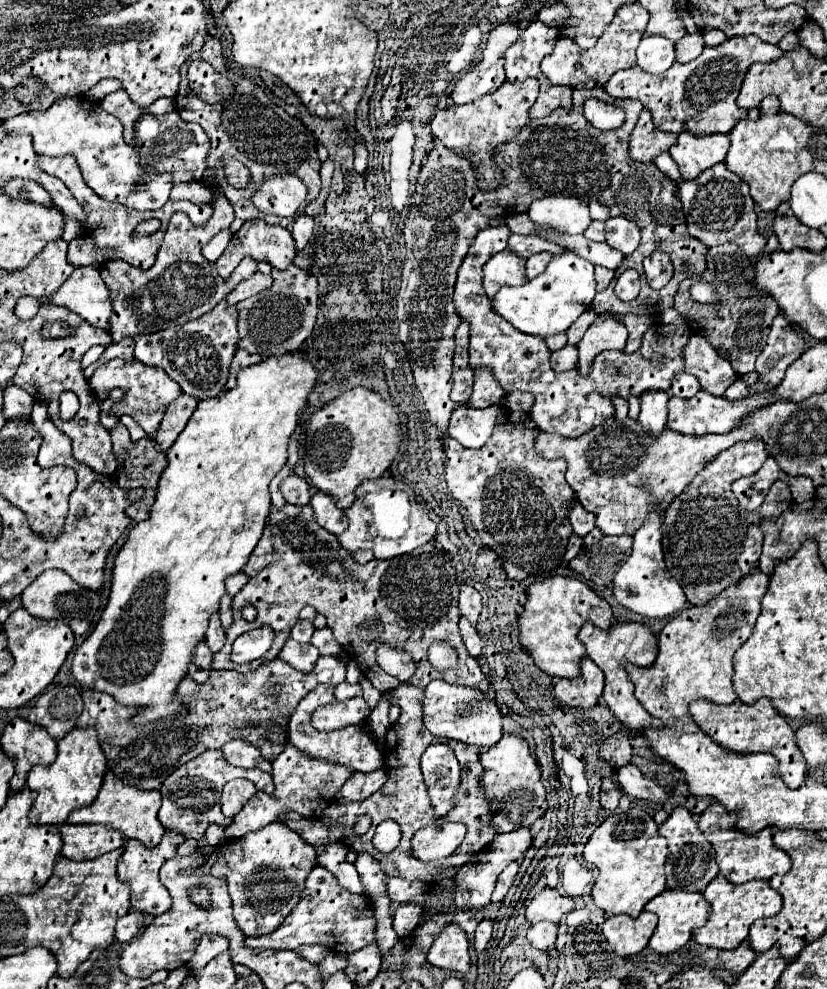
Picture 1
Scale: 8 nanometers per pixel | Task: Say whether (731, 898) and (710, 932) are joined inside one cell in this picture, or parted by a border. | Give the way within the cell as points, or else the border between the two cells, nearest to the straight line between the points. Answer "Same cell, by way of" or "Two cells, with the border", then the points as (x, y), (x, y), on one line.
Same cell, by way of (720, 921)

